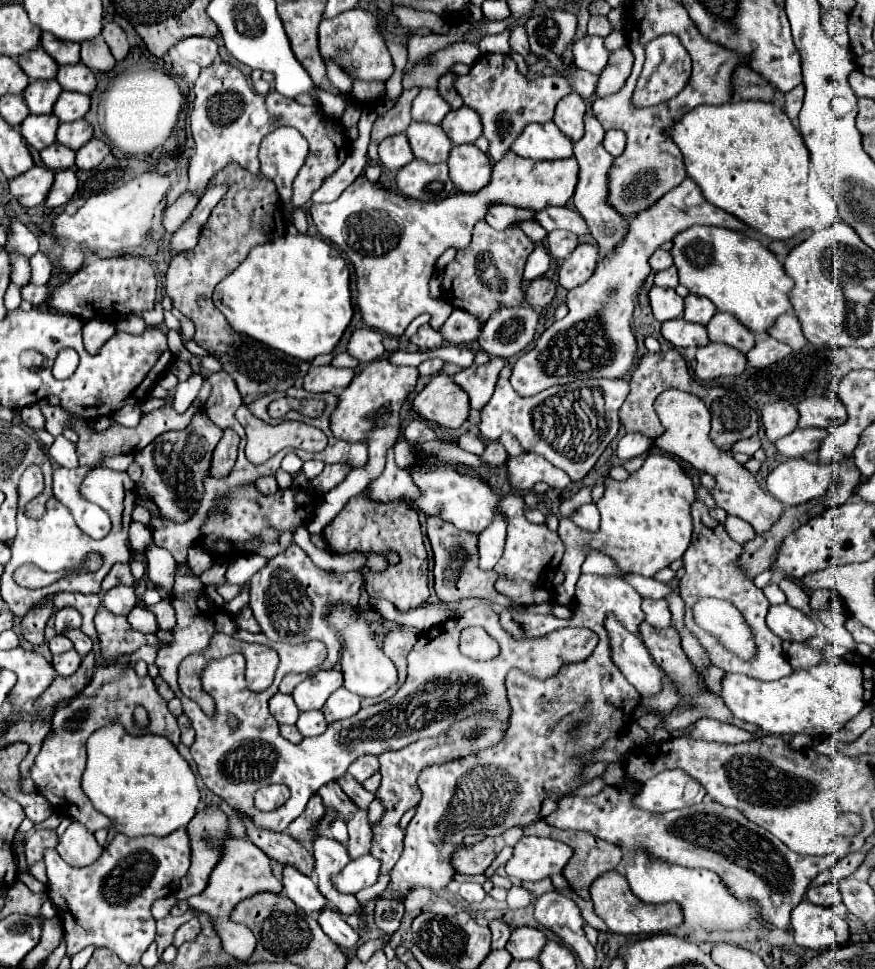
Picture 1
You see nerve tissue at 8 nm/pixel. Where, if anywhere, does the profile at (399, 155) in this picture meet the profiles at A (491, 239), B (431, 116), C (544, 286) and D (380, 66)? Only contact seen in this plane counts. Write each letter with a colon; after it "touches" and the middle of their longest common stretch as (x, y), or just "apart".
A: apart
B: apart
C: apart
D: apart

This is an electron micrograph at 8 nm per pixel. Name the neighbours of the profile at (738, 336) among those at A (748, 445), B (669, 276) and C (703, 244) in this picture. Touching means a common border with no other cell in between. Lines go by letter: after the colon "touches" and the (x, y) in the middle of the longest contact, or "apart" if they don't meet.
A: apart
B: apart
C: touches (739, 321)

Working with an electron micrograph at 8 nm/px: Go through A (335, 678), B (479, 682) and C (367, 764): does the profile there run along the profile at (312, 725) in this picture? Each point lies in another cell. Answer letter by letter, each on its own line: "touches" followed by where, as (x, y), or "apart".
A: touches (310, 710)
B: touches (317, 735)
C: apart

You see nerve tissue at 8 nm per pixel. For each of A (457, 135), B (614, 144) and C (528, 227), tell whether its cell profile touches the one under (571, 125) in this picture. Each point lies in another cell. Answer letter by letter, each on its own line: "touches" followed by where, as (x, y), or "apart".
A: apart
B: apart
C: apart

